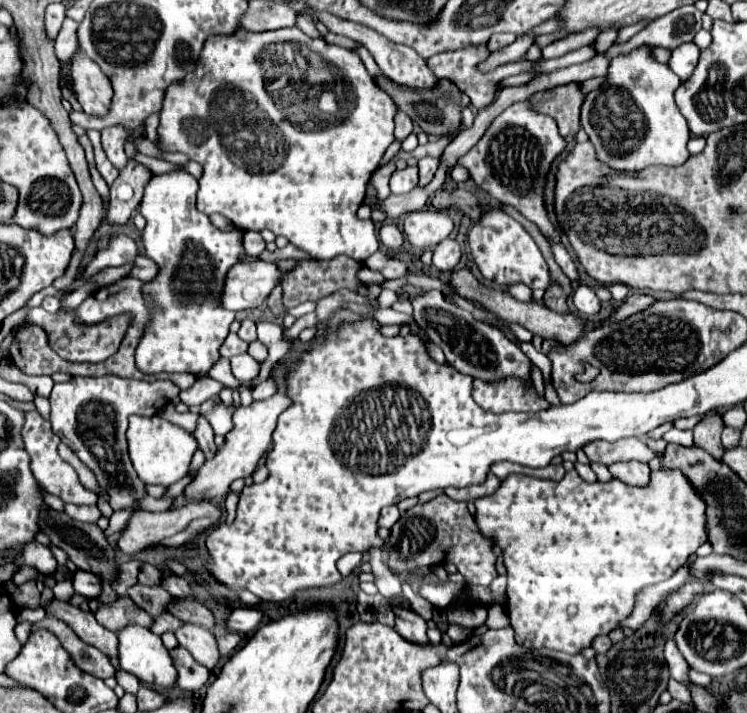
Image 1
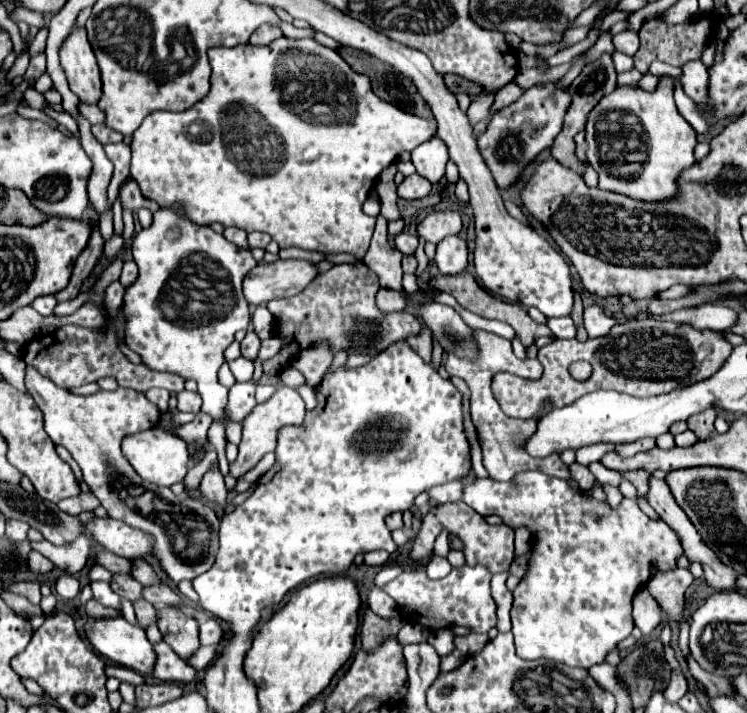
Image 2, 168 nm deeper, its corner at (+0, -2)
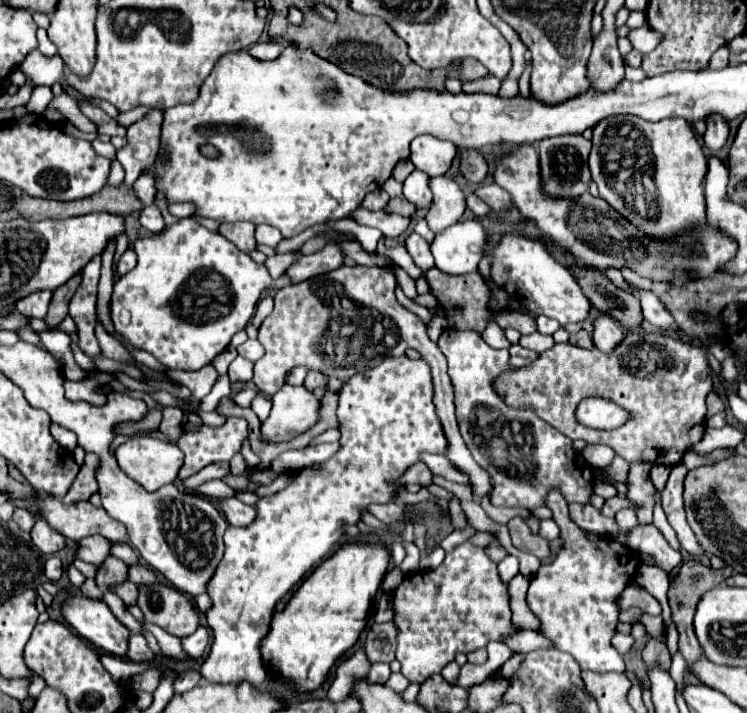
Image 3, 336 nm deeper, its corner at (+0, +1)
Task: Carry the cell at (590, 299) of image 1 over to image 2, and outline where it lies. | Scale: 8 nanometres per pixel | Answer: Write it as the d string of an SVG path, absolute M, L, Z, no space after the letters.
M590 304L584 308L584 326L590 338L606 336L608 330L614 326L614 318L610 318L598 304Z

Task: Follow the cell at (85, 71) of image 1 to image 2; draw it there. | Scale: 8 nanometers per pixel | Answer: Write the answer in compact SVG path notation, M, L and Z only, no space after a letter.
M74 28L60 48L60 62L66 72L70 90L82 104L98 104L102 92L100 70L86 38L86 30Z

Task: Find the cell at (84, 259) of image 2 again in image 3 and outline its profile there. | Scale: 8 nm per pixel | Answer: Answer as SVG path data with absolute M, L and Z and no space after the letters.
M78 273L76 277L72 277L68 283L64 283L60 289L54 291L52 295L52 301L50 301L50 307L48 307L48 313L44 317L48 329L56 329L60 325L60 321L68 315L68 303L72 299L72 295L76 293L78 285L80 285L80 279L82 275Z

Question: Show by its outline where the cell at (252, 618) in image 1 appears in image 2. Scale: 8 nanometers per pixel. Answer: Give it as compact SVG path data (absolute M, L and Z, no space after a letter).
M208 618L206 622L200 624L200 642L206 644L218 644L224 638L224 628L222 622L216 618Z

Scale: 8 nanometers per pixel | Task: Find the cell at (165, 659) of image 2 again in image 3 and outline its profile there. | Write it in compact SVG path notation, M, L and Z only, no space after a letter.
M130 633L130 643L128 643L128 659L130 661L152 661L156 655L148 649L146 639L138 633Z

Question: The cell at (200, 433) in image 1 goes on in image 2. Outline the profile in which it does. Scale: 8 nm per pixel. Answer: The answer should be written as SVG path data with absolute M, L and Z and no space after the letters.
M212 464L208 468L208 472L204 474L202 482L200 482L200 490L202 494L210 500L210 502L216 502L220 506L226 504L226 496L228 496L228 490L224 486L224 476L220 474L220 468L218 464Z

